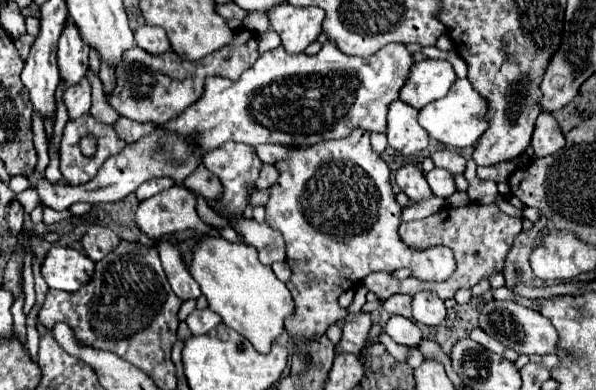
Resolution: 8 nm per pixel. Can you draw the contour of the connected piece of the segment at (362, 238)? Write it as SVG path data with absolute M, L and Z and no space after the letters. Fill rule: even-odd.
M356 130L350 138L296 148L286 162L278 162L276 166L280 170L280 178L272 186L272 194L266 204L266 224L282 232L288 254L286 262L292 268L292 278L286 286L294 296L296 314L286 320L286 332L294 344L290 374L300 374L310 368L310 358L298 348L298 342L314 342L314 338L320 338L328 326L348 316L348 312L338 306L338 296L344 290L360 284L360 280L372 272L394 272L400 268L410 268L412 276L422 282L446 282L456 270L456 258L448 246L416 250L402 242L398 236L402 207L394 198L386 162L370 148L370 132Z

